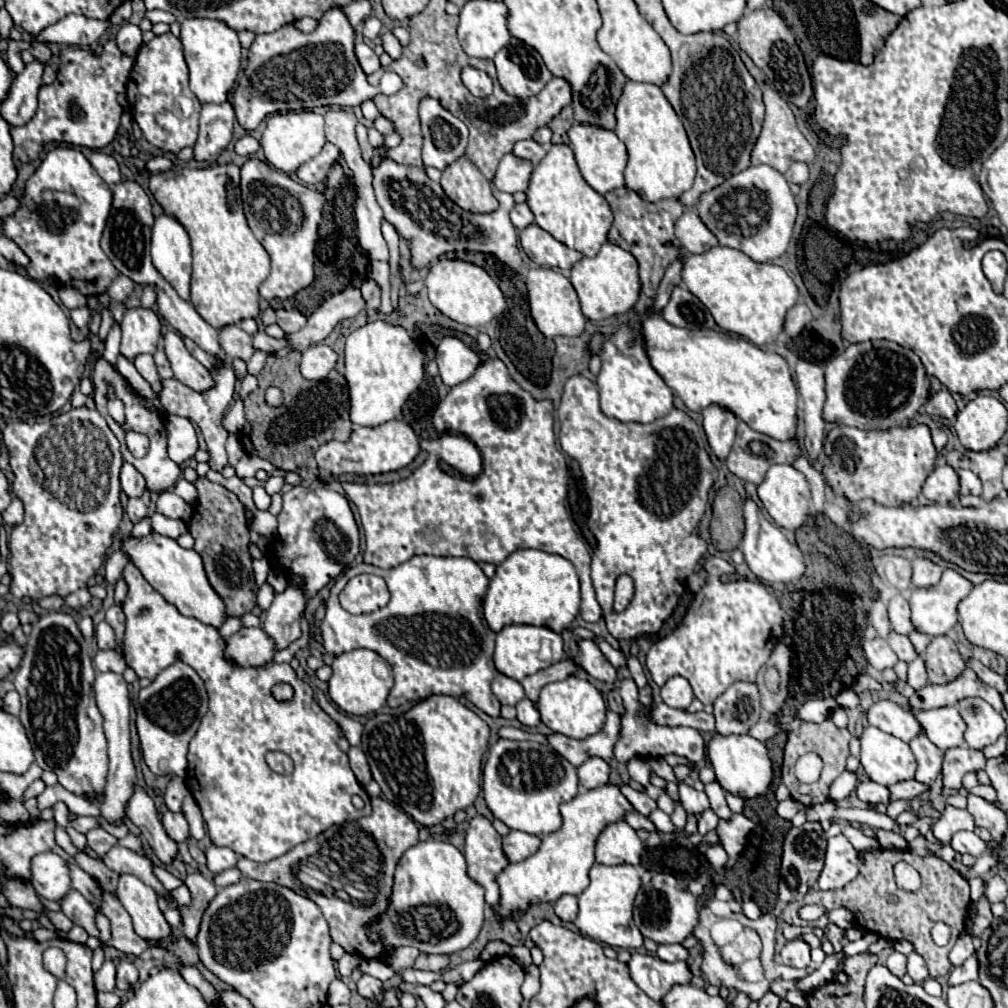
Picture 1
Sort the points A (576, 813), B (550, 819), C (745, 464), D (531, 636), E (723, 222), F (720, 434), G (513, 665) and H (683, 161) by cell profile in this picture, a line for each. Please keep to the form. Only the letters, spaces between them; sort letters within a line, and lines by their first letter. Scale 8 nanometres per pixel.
A
B
C
D G
E
F
H

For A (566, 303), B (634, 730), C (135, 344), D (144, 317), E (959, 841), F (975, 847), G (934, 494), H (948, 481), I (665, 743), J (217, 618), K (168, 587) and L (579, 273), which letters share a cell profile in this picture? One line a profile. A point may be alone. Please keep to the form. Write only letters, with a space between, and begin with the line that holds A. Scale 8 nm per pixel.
A
B I
C D
E F
G H
J K
L

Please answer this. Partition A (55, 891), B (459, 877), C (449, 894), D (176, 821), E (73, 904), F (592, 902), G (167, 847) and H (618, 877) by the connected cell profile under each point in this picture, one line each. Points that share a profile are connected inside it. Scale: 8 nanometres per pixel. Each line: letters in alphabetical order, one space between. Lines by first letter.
A
B C
D
E
F H
G

